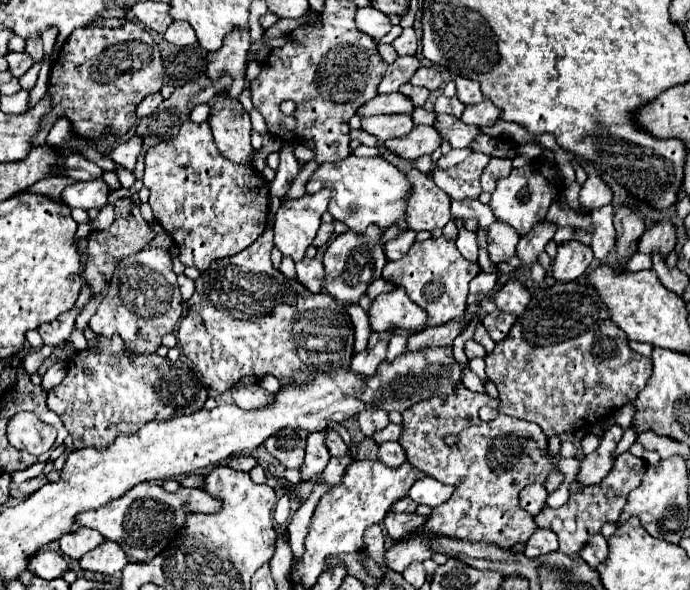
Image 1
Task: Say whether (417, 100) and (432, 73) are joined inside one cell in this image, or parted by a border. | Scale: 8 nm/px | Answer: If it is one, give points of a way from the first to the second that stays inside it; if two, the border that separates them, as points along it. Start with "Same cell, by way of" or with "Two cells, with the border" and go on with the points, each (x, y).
Two cells, with the border (410, 83), (413, 87), (422, 87), (428, 89), (429, 91)

